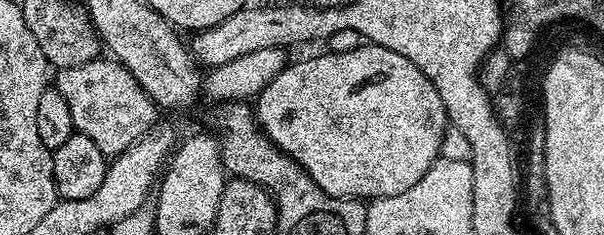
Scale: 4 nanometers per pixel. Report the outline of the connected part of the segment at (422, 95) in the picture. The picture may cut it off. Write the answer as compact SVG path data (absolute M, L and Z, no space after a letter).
M363 42L360 43L357 50L349 50L348 52L324 51L322 55L315 56L312 60L299 60L296 64L295 61L288 63L287 67L281 70L281 74L277 74L277 78L273 78L273 82L269 82L269 86L265 86L265 90L259 93L257 97L259 105L256 103L253 108L259 126L266 133L268 139L283 154L296 160L307 172L309 178L327 195L378 198L380 196L392 196L393 194L405 194L405 190L409 186L417 186L417 182L421 182L421 178L430 170L432 164L440 159L439 147L443 141L443 134L449 127L449 121L447 111L443 109L443 103L437 94L437 90L429 82L429 78L425 78L425 74L421 74L421 70L417 66L413 66L413 62L409 62L409 58L405 58L385 46Z

